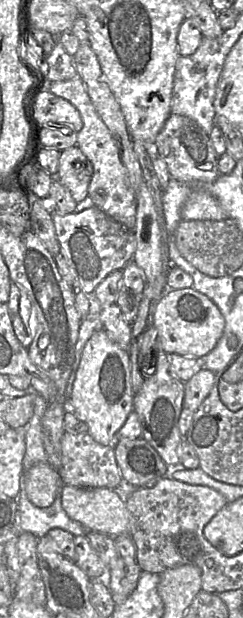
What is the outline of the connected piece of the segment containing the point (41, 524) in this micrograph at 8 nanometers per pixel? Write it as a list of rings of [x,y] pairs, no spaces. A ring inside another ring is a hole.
[[[23,475],[17,503],[17,522],[20,532],[30,532],[40,538],[49,530],[60,528],[70,532],[73,536],[86,535],[87,530],[84,526],[72,520],[62,508],[61,493],[56,494],[54,502],[49,507],[36,507],[27,497]]]

